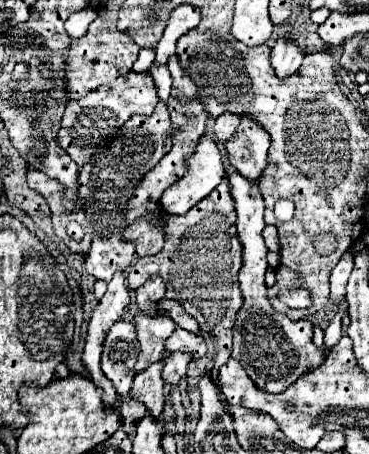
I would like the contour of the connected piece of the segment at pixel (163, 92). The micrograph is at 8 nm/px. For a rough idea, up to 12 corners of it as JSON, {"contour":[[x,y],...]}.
{"contour":[[151,67],[149,73],[157,85],[159,99],[167,103],[172,78],[167,67]]}

